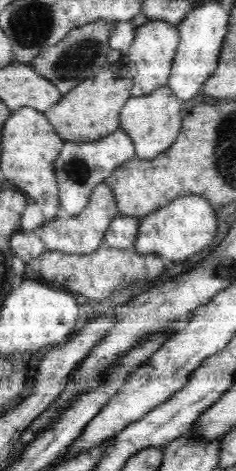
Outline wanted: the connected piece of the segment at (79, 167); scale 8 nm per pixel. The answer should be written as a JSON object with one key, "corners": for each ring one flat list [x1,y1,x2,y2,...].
{"corners":[[119,128,96,141,65,141,54,160,54,173,60,192,60,209,67,215,77,215,88,203,90,192,97,184,105,183,110,172,135,156,131,135]]}

